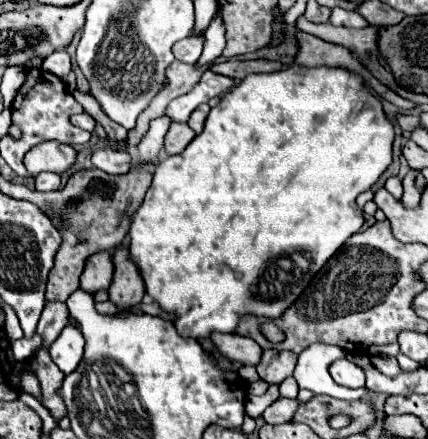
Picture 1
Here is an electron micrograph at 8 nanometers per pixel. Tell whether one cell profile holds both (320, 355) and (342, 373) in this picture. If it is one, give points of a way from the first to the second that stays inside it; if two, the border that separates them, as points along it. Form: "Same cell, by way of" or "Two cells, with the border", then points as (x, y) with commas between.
Two cells, with the border (347, 357), (331, 364), (330, 373), (333, 380), (347, 388), (355, 389), (365, 386)

